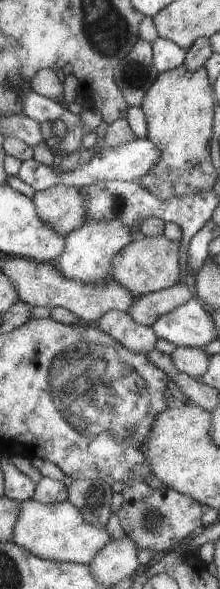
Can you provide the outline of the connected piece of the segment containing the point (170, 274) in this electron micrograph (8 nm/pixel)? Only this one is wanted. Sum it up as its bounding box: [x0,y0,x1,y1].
[110,235,181,296]

